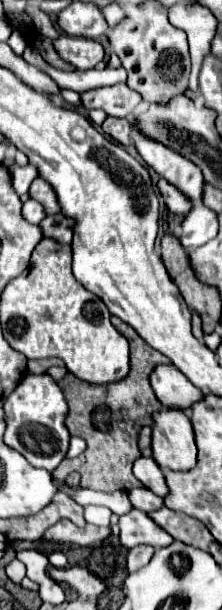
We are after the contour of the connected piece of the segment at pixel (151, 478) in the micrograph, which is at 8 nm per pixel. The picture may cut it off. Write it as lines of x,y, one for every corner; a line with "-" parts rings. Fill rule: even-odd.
140,456
133,464
133,474
143,486
152,490
156,495
164,498
164,494
168,494
164,474
162,474
162,470
158,468
158,464
152,458

